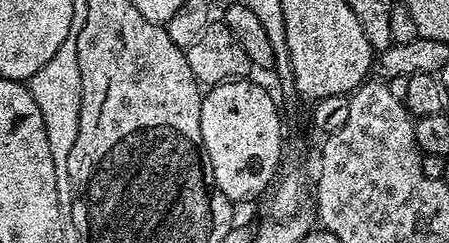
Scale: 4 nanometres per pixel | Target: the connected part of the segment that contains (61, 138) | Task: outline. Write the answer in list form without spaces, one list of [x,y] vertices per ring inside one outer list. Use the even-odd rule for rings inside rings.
[[[74,35],[61,43],[61,51],[29,78],[33,103],[41,107],[41,119],[45,119],[45,139],[49,139],[49,151],[53,154],[57,175],[57,203],[64,215],[73,207],[73,187],[69,179],[69,151],[77,143],[77,127],[81,119],[81,67],[77,67],[77,39]]]

